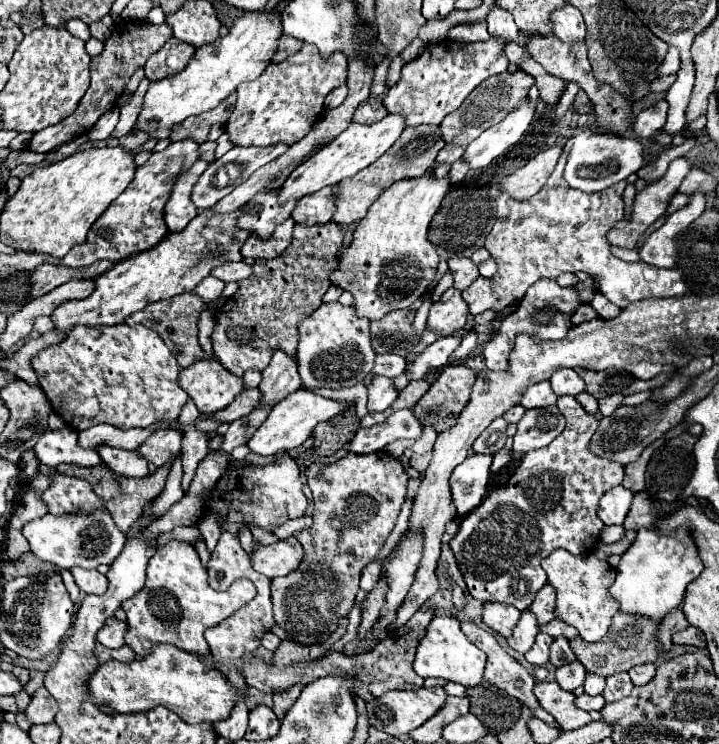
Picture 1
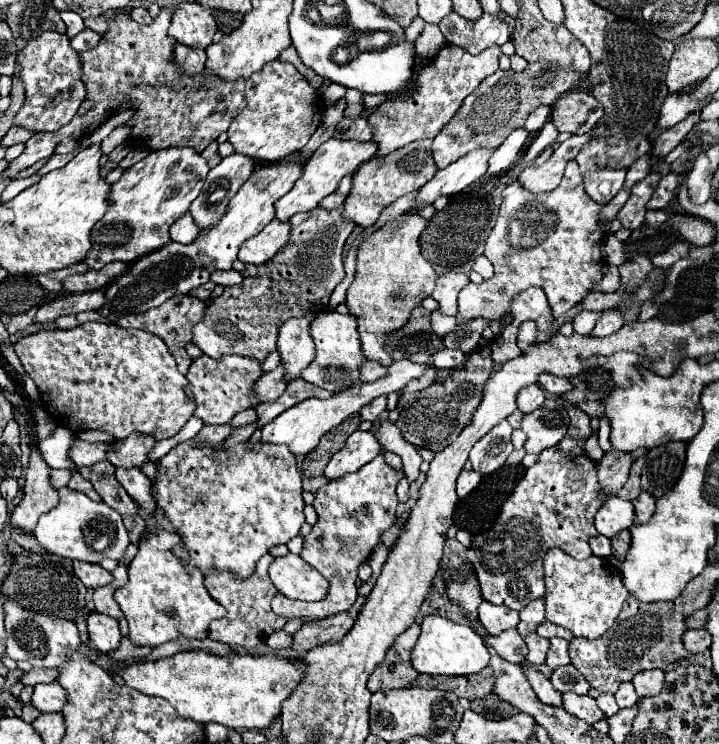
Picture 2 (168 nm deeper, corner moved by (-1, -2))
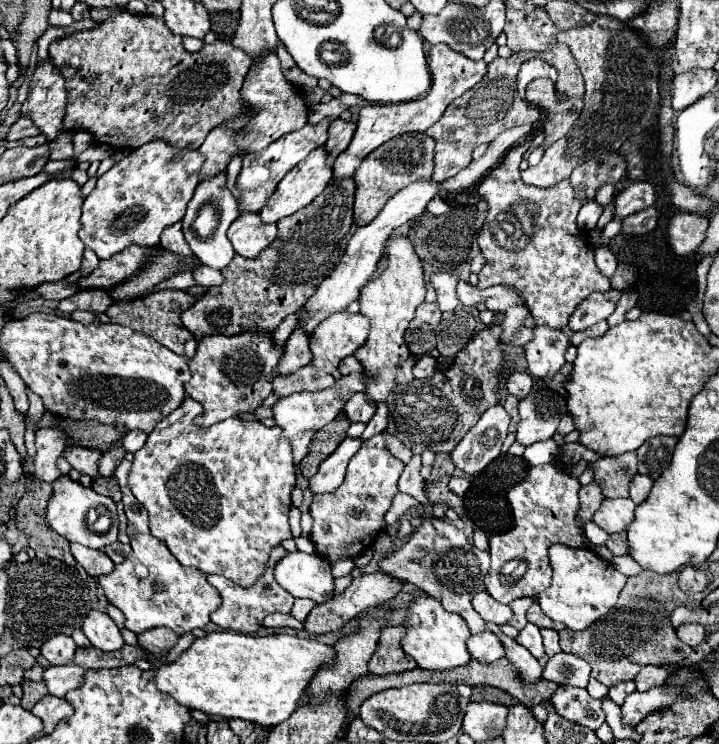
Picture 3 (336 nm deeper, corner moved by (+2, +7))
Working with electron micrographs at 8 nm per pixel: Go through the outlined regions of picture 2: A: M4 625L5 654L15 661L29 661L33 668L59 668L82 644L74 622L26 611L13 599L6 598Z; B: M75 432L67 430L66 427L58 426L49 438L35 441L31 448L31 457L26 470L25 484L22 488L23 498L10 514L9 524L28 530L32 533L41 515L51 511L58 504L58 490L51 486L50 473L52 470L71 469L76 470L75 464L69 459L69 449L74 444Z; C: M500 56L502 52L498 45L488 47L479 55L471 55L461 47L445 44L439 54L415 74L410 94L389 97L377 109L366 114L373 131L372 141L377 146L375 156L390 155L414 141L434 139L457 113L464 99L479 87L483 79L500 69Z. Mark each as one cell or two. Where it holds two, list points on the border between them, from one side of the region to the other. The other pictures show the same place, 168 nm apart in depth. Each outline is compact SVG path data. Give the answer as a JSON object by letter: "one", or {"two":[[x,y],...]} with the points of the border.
{"A":"one","B":{"two":[[35,442],[42,458],[52,469]]},"C":"one"}

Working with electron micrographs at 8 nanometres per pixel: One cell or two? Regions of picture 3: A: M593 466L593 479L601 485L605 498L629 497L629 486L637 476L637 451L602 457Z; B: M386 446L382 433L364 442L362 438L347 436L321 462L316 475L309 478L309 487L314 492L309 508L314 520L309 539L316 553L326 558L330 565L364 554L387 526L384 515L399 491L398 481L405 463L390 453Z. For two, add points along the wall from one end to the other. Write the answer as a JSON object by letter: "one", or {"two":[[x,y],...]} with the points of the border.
{"A":"one","B":{"two":[[363,442],[347,463],[344,479],[341,484],[330,492],[316,493],[314,495]]}}

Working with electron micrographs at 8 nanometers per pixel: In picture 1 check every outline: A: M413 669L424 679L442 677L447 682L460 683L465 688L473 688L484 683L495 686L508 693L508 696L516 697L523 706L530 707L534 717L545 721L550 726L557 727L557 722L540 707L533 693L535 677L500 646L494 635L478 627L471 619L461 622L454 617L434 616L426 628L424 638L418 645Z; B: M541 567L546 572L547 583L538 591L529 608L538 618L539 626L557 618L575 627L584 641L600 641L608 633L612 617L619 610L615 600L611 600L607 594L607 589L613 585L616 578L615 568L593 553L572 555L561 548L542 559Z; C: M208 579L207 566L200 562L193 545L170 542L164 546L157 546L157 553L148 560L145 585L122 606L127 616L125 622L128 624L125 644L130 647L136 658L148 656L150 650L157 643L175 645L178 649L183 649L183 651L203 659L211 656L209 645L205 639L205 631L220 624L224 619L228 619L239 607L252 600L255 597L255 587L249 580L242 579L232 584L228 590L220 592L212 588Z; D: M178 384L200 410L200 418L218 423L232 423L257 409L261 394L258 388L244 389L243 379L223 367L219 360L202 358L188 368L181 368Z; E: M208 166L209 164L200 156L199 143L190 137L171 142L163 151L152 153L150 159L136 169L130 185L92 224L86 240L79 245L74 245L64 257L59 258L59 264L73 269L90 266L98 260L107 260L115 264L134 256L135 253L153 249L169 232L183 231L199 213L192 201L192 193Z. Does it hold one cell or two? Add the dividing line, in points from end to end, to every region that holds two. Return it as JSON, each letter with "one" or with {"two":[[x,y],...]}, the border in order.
{"A":{"two":[[461,622],[459,624],[460,630],[486,656],[482,674],[484,682]]},"B":{"two":[[547,583],[555,592],[554,614],[556,617]]},"C":"one","D":{"two":[[244,389],[224,408],[201,414]]},"E":{"two":[[200,158],[173,180],[169,196],[162,209],[163,220],[169,231]]}}

